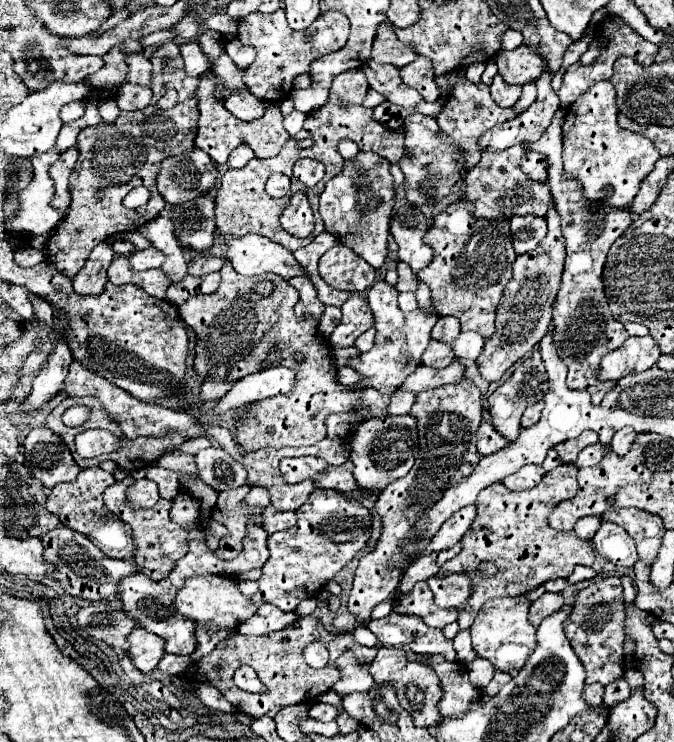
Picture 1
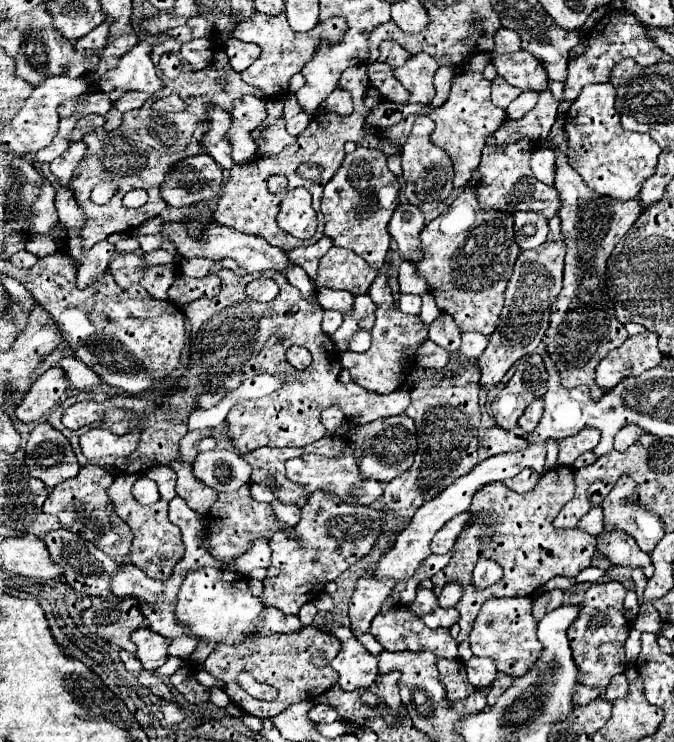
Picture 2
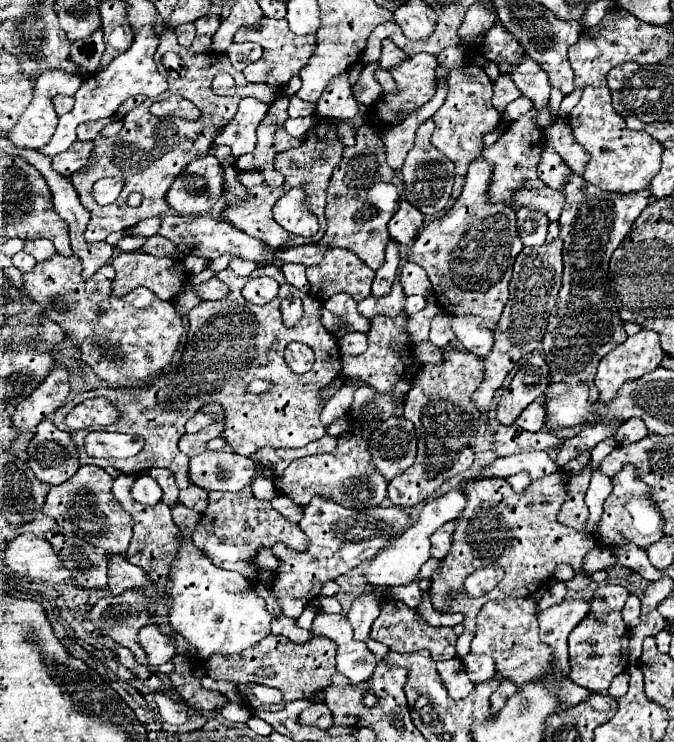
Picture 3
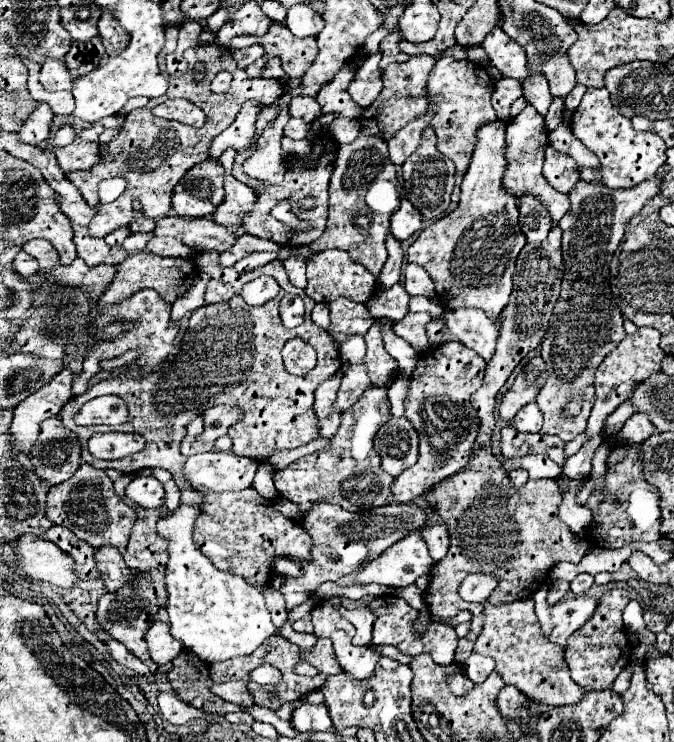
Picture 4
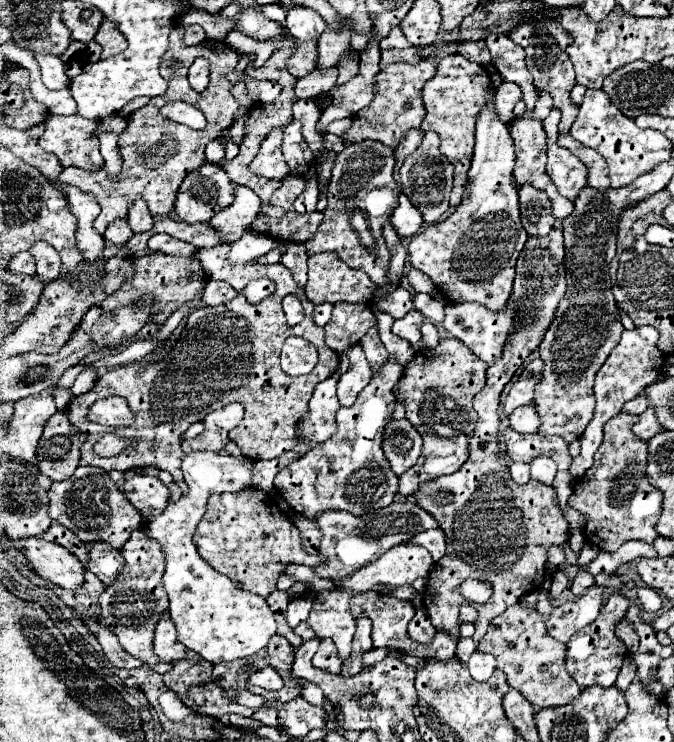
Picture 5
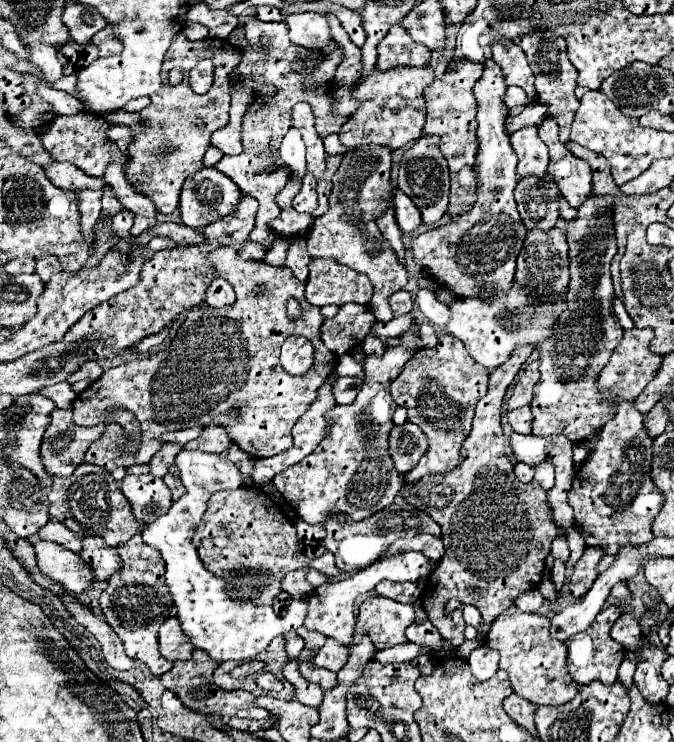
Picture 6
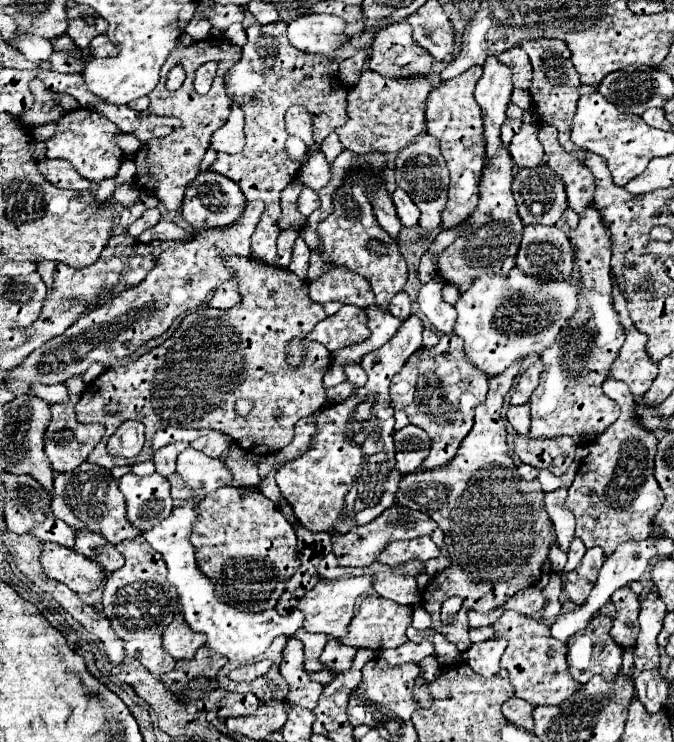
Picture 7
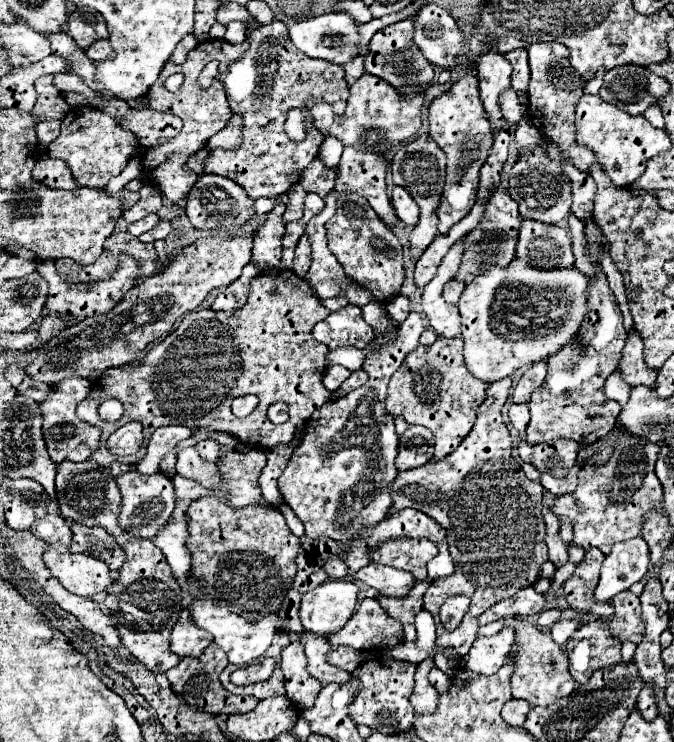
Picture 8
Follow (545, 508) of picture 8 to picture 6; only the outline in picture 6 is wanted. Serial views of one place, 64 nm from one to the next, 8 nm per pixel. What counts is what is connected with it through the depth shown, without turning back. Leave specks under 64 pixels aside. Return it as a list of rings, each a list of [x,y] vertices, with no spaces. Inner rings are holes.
[[[556,560],[556,562],[554,562],[554,568],[552,568],[552,580],[554,580],[554,584],[556,584],[556,588],[558,588],[558,590],[562,590],[564,582],[566,582],[566,576],[564,576],[564,570],[566,570],[564,562]]]

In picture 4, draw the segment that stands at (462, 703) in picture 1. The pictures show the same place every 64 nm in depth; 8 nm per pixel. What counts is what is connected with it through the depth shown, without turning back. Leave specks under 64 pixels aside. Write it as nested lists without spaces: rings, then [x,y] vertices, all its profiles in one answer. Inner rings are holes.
[[[464,674],[450,676],[450,678],[448,678],[448,684],[450,684],[450,688],[452,688],[454,694],[466,694],[466,692],[474,686],[472,680],[468,680],[468,676],[464,676]]]

